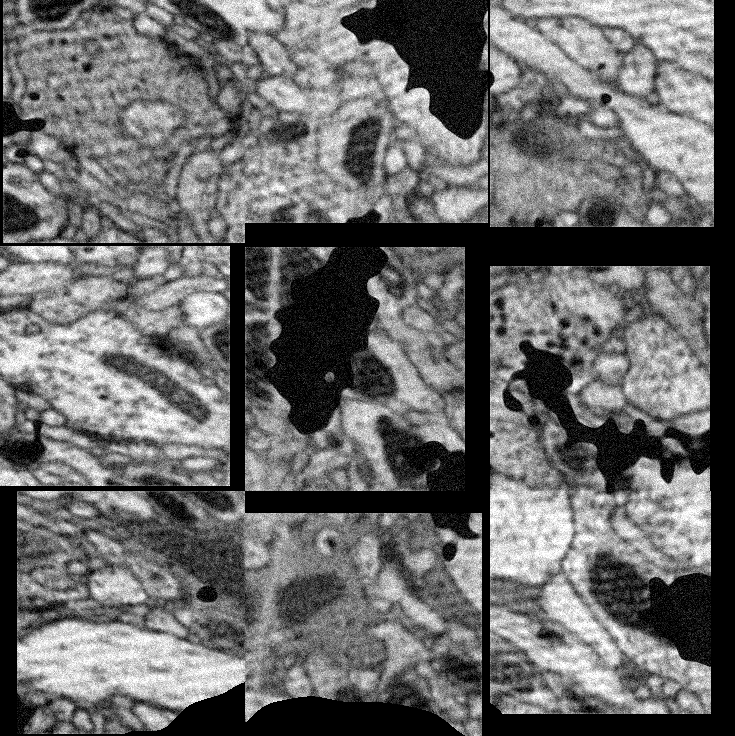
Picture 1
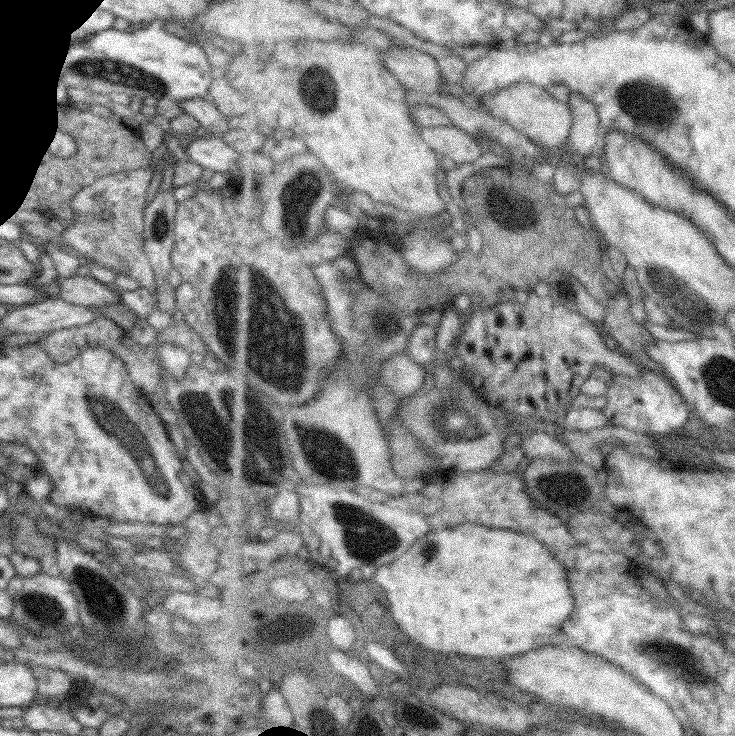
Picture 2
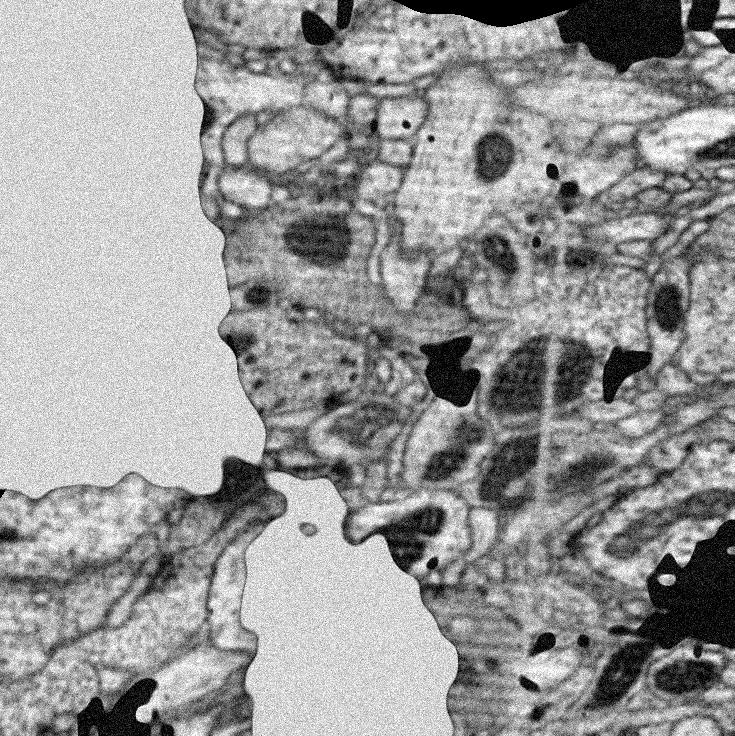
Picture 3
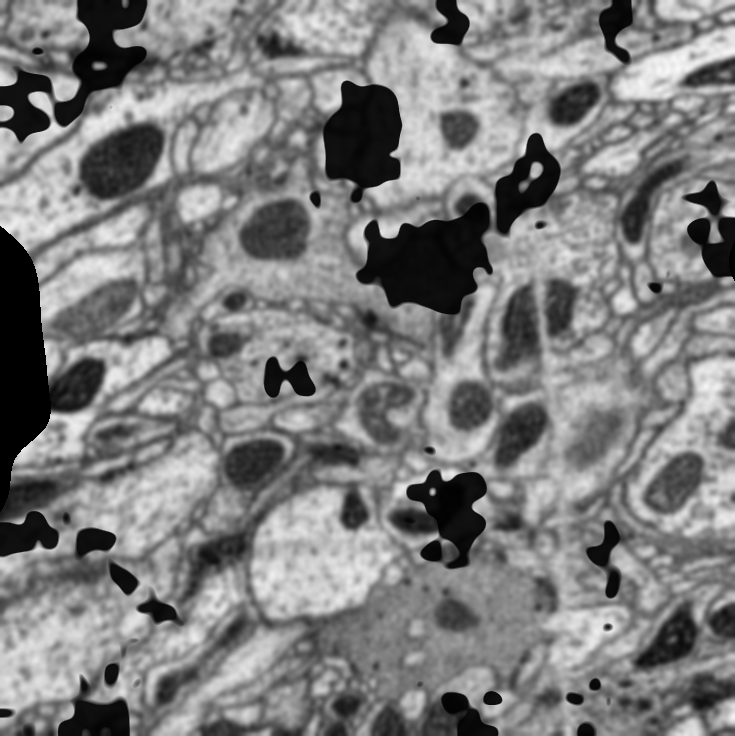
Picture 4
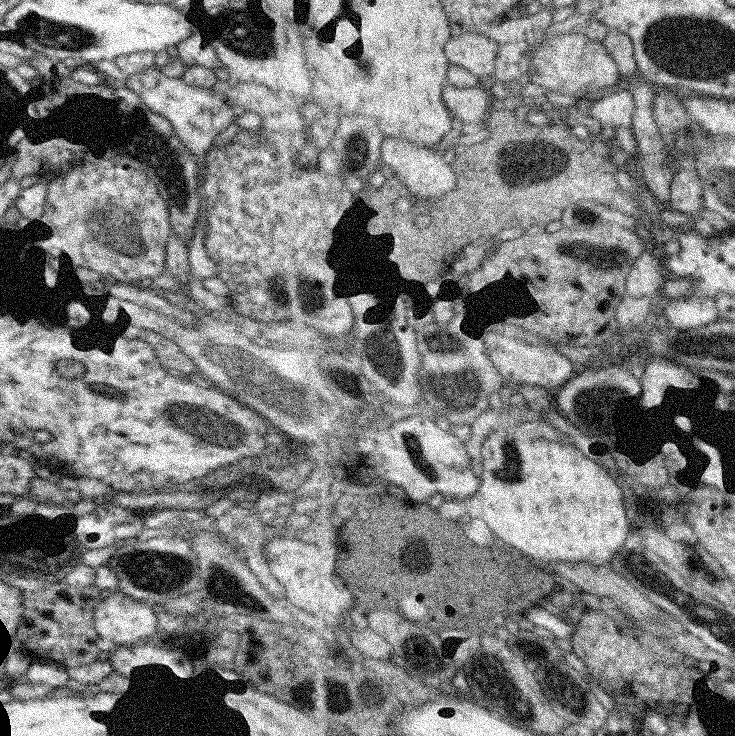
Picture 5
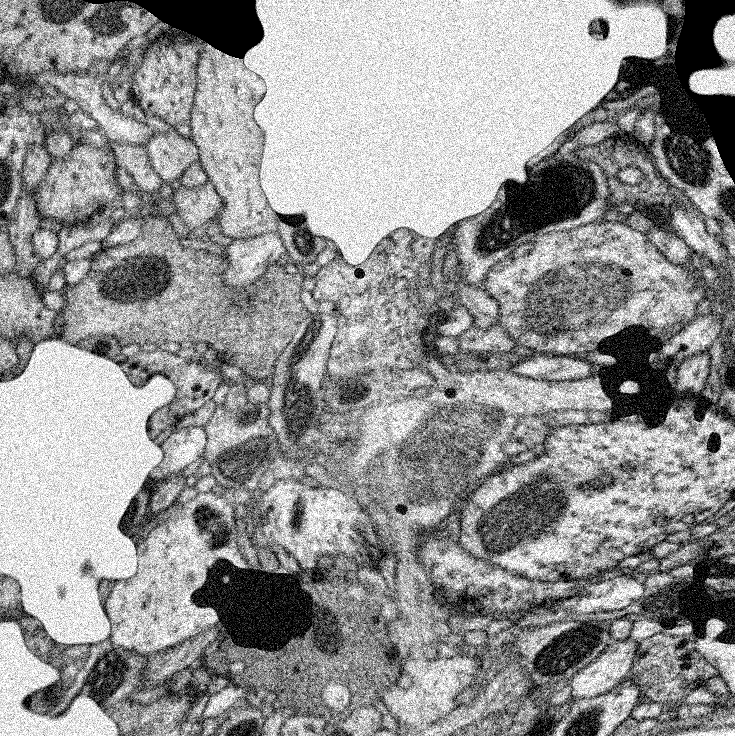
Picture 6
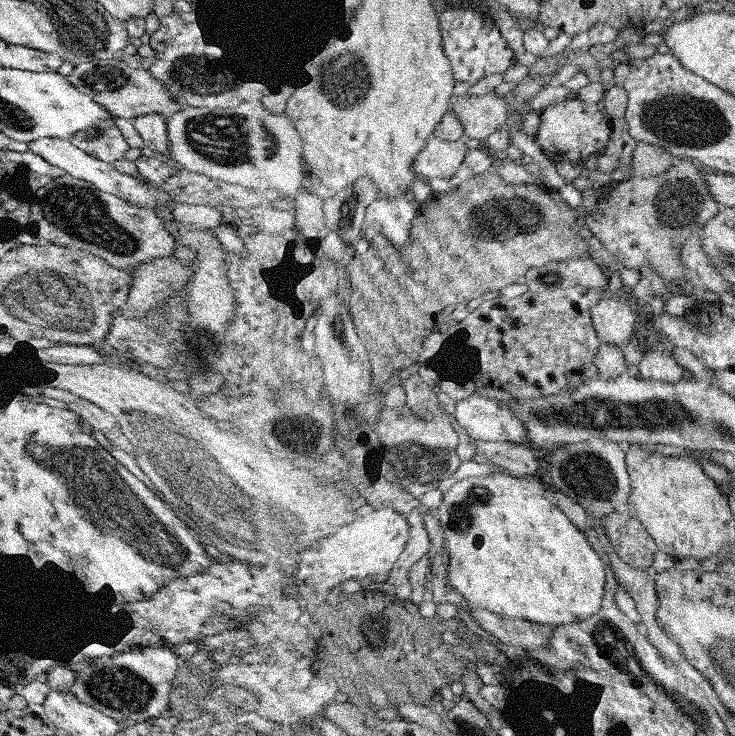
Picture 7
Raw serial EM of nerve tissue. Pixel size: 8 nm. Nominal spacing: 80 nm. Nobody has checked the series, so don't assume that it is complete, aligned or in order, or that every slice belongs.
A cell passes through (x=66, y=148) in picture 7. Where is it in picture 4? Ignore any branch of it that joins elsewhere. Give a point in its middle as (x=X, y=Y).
(x=621, y=160)

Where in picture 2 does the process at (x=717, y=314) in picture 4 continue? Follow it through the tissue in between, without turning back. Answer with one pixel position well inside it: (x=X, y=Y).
(x=51, y=315)

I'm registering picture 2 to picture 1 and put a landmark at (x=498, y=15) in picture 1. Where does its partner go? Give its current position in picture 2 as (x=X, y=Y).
(x=450, y=100)

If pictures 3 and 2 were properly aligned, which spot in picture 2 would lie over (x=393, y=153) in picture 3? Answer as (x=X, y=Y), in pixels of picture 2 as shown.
(x=435, y=112)

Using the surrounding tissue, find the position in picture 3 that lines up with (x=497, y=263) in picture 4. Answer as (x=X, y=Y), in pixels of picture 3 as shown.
(x=513, y=305)

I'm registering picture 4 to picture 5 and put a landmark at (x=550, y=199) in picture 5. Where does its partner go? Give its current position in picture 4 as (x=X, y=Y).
(x=259, y=276)

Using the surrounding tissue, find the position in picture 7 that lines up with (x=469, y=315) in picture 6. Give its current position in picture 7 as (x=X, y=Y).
(x=147, y=320)

